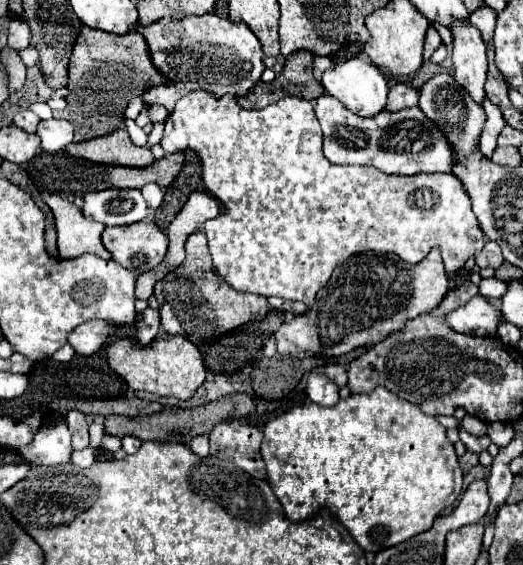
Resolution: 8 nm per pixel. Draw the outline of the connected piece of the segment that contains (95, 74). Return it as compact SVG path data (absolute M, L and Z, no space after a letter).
M83 26L69 62L67 108L61 110L59 116L75 126L75 142L105 136L123 128L121 114L135 96L147 92L151 86L161 86L163 82L167 82L167 78L163 80L163 74L155 70L147 42L139 32L133 30L123 36L113 36Z

